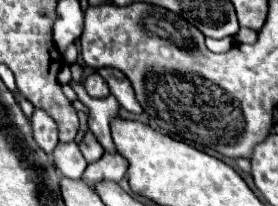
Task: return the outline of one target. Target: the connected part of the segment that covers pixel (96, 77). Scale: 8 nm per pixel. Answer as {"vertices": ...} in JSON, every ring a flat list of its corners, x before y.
{"vertices":[[98,72,90,74,90,76,84,80,84,86,86,86,86,92,88,92,92,98,106,98,106,96,110,94,108,84,104,82,104,78,102,78]]}

